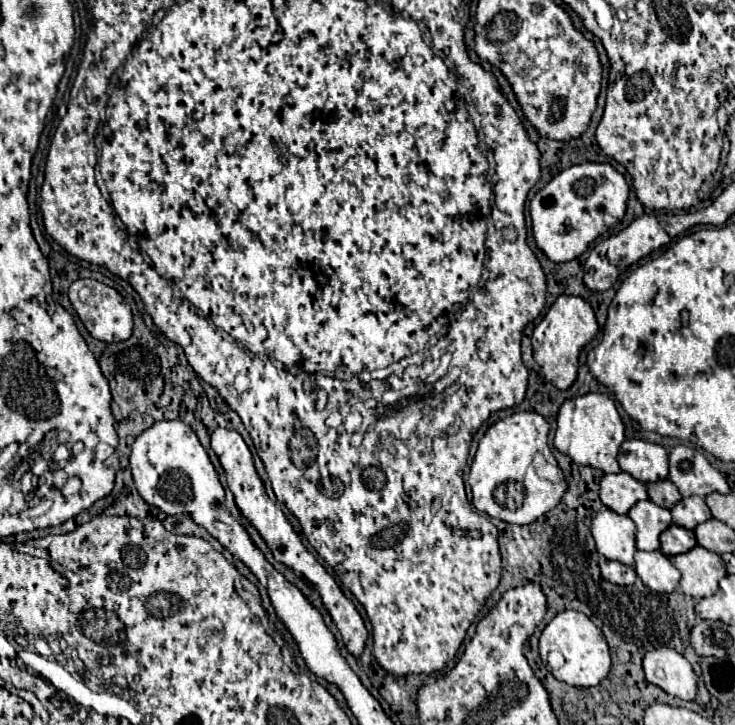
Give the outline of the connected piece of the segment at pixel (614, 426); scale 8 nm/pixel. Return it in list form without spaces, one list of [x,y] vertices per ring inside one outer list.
[[[590,392],[590,394],[566,400],[558,410],[556,422],[558,422],[558,428],[554,436],[554,446],[562,454],[570,456],[576,464],[592,466],[602,472],[620,472],[616,454],[620,444],[624,442],[624,424],[616,410],[616,404],[606,394]]]

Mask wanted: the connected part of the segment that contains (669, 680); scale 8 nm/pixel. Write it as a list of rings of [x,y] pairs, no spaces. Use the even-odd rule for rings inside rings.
[[[660,646],[650,648],[642,656],[642,668],[646,680],[670,696],[682,700],[694,700],[696,696],[696,674],[690,662],[674,648]]]

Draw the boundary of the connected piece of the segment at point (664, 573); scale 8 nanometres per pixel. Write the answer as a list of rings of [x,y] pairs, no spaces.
[[[660,550],[654,552],[636,552],[634,570],[642,578],[644,586],[654,592],[672,592],[678,586],[680,572],[674,568],[672,560],[664,556]]]

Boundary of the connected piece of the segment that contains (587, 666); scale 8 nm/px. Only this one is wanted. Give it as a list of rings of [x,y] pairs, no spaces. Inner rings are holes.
[[[564,610],[558,612],[542,630],[540,636],[540,656],[546,662],[548,652],[558,650],[564,656],[564,666],[558,670],[550,670],[558,680],[578,686],[578,688],[590,688],[596,686],[600,680],[606,678],[608,670],[610,670],[610,652],[608,652],[608,644],[606,638],[602,634],[602,630],[582,612],[576,610]]]

